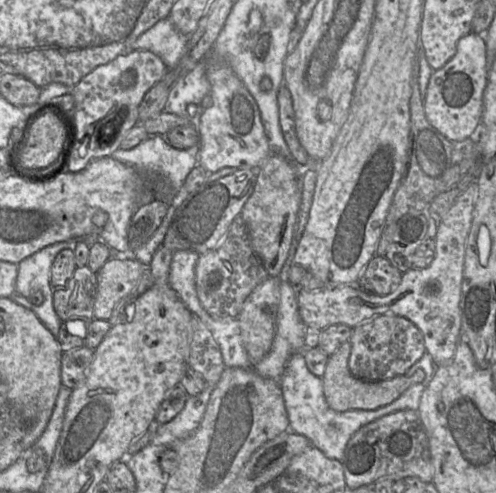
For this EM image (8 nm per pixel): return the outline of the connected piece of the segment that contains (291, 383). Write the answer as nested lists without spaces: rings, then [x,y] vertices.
[[[303,351],[296,352],[289,358],[280,379],[284,405],[289,420],[289,430],[307,437],[312,446],[321,450],[326,457],[342,462],[349,439],[361,427],[397,411],[418,410],[422,393],[430,383],[436,369],[432,357],[427,352],[407,370],[405,376],[411,377],[417,369],[424,371],[424,380],[411,385],[392,403],[375,410],[356,409],[337,412],[331,409],[326,402],[322,379],[309,371]]]

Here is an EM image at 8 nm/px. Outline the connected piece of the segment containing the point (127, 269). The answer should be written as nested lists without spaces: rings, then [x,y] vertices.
[[[109,258],[97,272],[97,289],[93,316],[108,320],[117,303],[137,286],[143,264],[137,259]]]

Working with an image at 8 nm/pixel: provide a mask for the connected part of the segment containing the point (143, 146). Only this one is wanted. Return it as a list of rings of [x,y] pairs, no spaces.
[[[155,135],[132,149],[119,148],[111,157],[141,172],[159,175],[181,197],[186,177],[198,164],[199,151],[199,144],[178,150],[163,135]]]

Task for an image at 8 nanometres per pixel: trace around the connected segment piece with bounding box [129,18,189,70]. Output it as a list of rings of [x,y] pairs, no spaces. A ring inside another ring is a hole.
[[[166,18],[157,22],[130,44],[129,51],[150,51],[157,55],[170,70],[178,65],[184,55],[188,37],[177,30]]]

